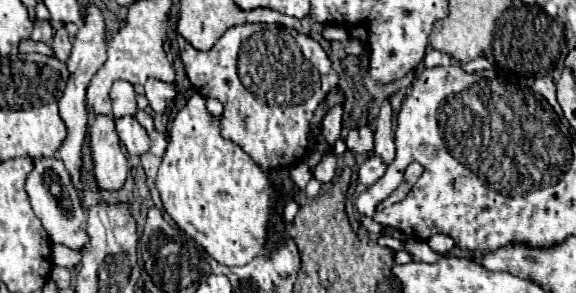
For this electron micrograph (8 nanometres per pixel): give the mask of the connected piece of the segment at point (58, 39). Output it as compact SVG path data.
M59 28L59 30L55 32L53 50L55 50L55 56L57 56L59 60L65 62L65 60L69 58L69 52L71 52L71 38L69 38L69 34L67 34L65 28Z

